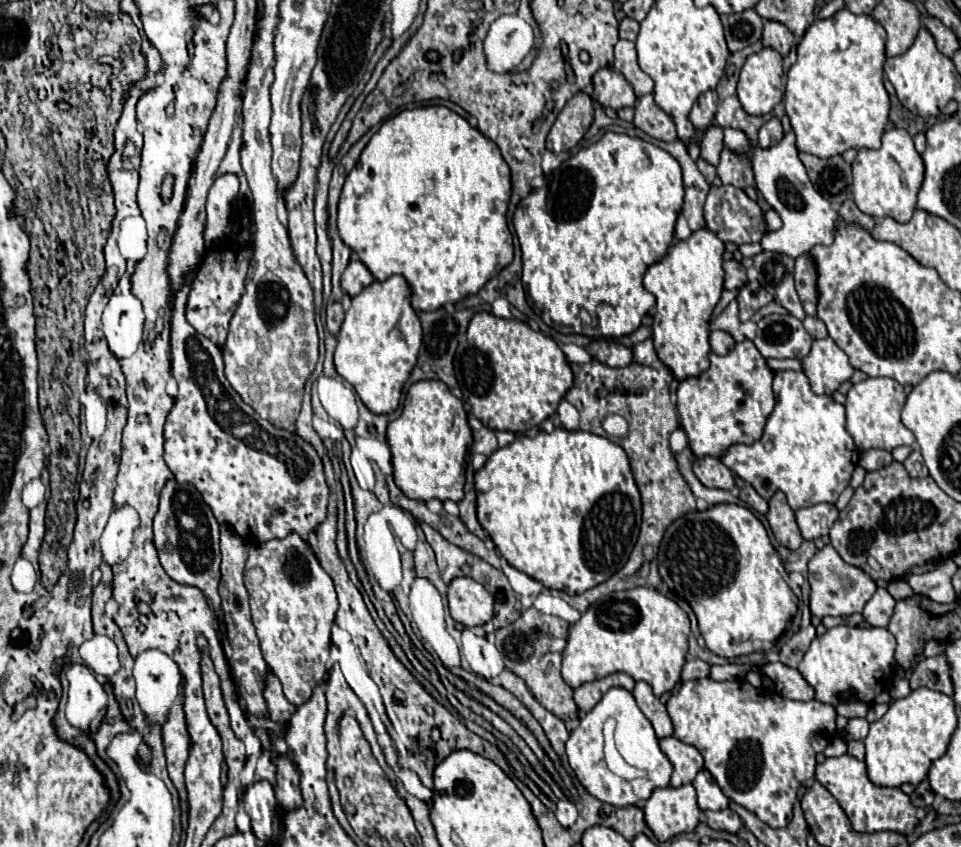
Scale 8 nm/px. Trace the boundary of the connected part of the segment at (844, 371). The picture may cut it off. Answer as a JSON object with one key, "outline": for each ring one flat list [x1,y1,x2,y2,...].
{"outline":[[830,337,814,339,808,357,804,357,800,363,812,391,818,395,830,395,838,391,838,387,854,373,848,355]]}

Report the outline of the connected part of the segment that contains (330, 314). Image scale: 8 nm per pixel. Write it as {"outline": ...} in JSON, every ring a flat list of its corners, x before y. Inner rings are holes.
{"outline":[[330,303,326,309,326,325,332,335,338,335,338,329,344,321,344,309,340,303]]}

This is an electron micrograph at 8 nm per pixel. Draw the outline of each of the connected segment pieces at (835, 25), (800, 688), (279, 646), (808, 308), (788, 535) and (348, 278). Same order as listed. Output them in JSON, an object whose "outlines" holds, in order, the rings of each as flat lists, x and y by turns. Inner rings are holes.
{"outlines":[[[846,7,828,19,814,21,802,41,798,43,798,59,788,71,784,105,796,133,796,147,804,153,828,159,842,155,846,149,880,149,880,137,888,123,890,99,884,89,884,61,886,61,886,31,870,15,854,15]],[[768,663,762,669,758,669,758,673,770,675,770,679,776,683,778,693,782,697,796,699,796,701,812,701,814,699,814,689,804,681,804,677,800,675,798,669,786,667,782,663]],[[288,535,286,539,274,539,268,543,252,543,250,555,244,571,244,583,250,593,252,605,252,621,258,631,260,647,264,659,272,673,280,679,284,687,284,695,290,703,300,707,312,695,316,683,320,683,326,675,326,661,328,661,328,647,330,647,330,629,336,619,338,599,328,573,320,567,318,559,314,557,308,543,304,543,298,535]],[[804,253,796,259,794,279,796,279,796,291,800,295,800,301,804,305,806,315,816,315,816,301,818,301,816,263,812,261,812,257,808,253]],[[778,491,768,501,768,505,770,505,770,509,766,513,766,519,768,519,768,525,770,525,772,533,774,533,774,537,778,539,778,543,792,549,792,551,798,549,800,543,802,543,802,535,800,535,800,529,796,525,794,511,786,503,784,493]],[[352,259,348,263,348,269,342,273,342,289,350,295,356,297,364,287,368,287,374,281,372,273,360,259]]]}

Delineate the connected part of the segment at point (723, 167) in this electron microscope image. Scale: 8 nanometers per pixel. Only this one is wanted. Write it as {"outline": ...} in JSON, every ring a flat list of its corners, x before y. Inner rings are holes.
{"outline":[[732,149,722,151,720,165,716,169,718,169,718,177,722,179,724,185,730,183,740,189,754,185,754,175,752,175,752,167,748,165,748,157,740,155,740,153,732,153]]}

